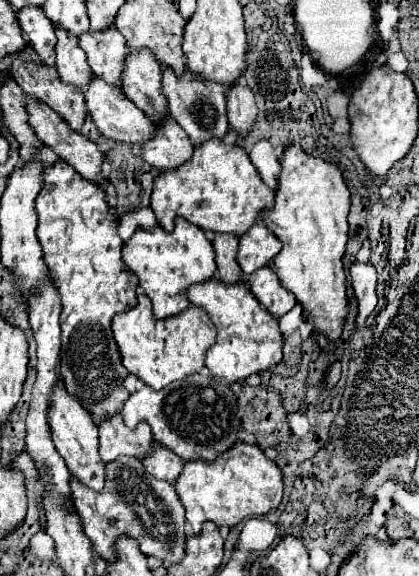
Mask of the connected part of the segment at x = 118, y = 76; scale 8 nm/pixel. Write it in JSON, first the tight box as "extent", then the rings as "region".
{"extent":[80,28,128,90],"region":[[[116,28],[110,32],[86,32],[80,40],[80,48],[86,52],[86,62],[92,72],[110,86],[122,90],[122,72],[128,48]]]}

